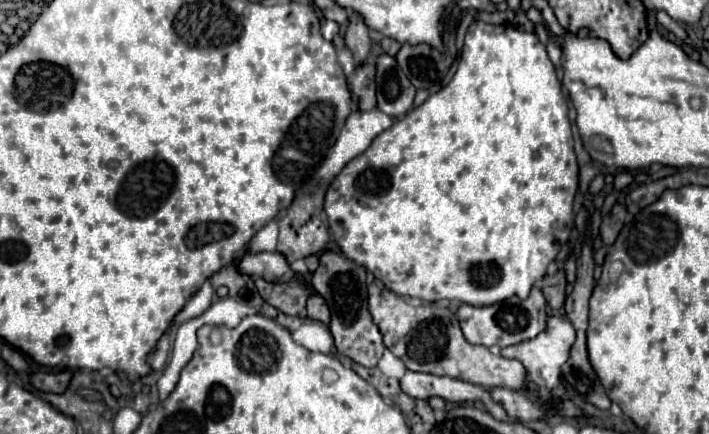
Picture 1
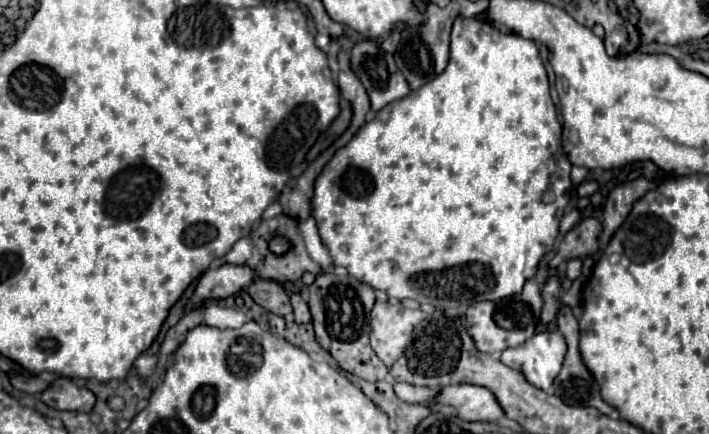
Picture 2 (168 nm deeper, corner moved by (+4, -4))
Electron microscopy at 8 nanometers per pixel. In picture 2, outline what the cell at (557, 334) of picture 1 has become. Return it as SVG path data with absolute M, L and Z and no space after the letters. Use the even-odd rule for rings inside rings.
M558 331L538 333L524 345L502 351L502 363L524 373L524 379L542 391L552 387L566 355L566 341Z

